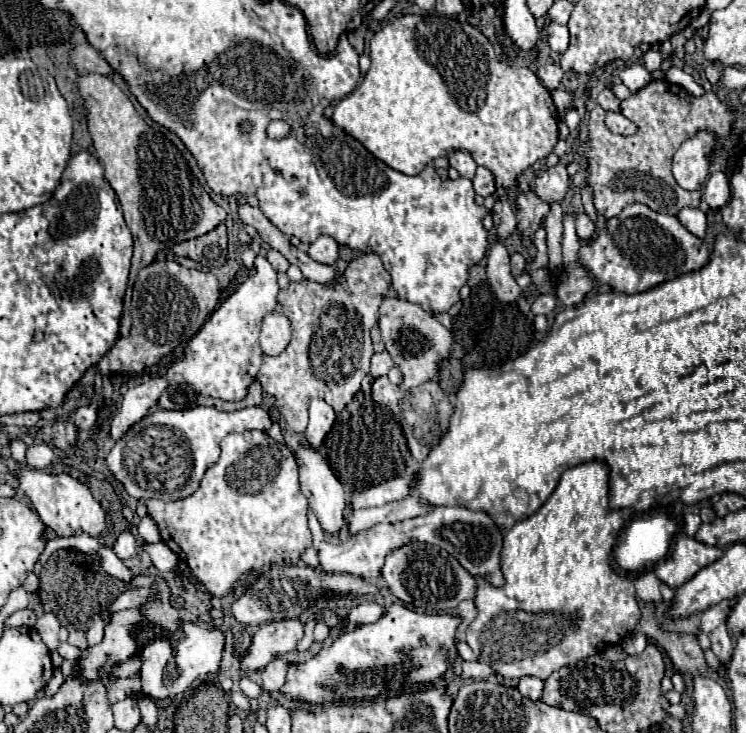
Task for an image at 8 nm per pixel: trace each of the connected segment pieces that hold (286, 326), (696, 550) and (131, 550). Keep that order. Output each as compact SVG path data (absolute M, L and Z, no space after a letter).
M281 311L265 315L261 327L261 349L265 355L279 355L291 341L291 323Z
M681 533L681 535L677 535L669 557L663 559L661 563L657 563L655 575L669 587L677 589L685 581L689 581L701 567L717 561L721 555L723 555L721 547L705 545L705 543L697 541L695 537Z
M127 533L127 543L117 543L117 547L113 547L113 551L115 551L115 555L119 557L119 559L129 559L129 557L135 557L135 551L137 551L137 539L131 535L131 533Z

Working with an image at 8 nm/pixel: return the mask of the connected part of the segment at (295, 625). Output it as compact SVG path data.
M285 619L261 625L247 649L241 657L241 671L261 671L279 655L295 649L295 643L303 637L303 621L301 619Z

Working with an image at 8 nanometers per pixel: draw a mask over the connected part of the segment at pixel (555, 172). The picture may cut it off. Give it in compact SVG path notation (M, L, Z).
M559 163L551 169L543 169L535 183L537 195L547 203L561 201L565 197L567 189L569 189L569 175L567 175L567 169L563 163Z

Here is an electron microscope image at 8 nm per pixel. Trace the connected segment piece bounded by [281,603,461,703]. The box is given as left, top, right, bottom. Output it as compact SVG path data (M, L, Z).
M395 603L377 623L361 625L341 635L303 665L291 663L281 691L289 699L333 703L345 699L373 699L383 691L401 689L403 683L437 681L457 655L453 641L459 621L459 617L449 615L421 615Z

